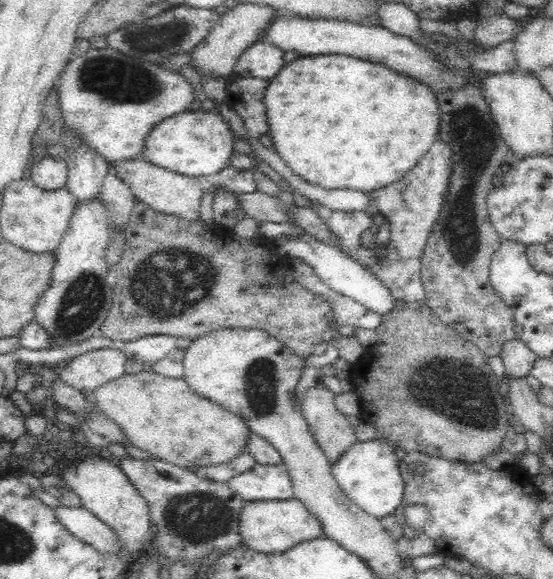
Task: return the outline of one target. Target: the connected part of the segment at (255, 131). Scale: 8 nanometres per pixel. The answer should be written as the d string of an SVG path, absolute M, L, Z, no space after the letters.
M232 73L226 80L226 102L241 117L248 136L259 139L261 134L267 133L263 92L269 84L269 79L243 78Z

